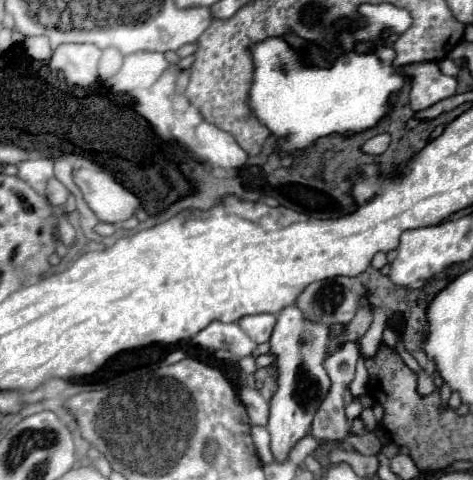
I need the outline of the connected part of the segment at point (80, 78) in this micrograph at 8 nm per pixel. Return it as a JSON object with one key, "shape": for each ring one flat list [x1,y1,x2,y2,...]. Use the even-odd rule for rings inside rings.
{"shape":[[66,43,60,45,52,59,48,61,50,69,62,71,66,81,78,87,88,87,98,79,98,61,102,49,90,43]]}

